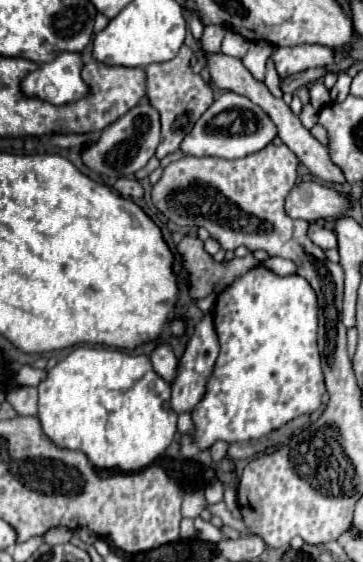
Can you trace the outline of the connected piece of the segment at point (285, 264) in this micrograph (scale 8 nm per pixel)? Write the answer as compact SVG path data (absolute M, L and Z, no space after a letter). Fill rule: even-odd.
M274 256L274 258L268 258L266 262L262 262L266 268L270 268L270 270L274 270L276 274L280 274L280 276L288 276L288 274L294 274L296 272L296 264L292 262L292 260L282 260L282 258L278 258L278 256Z

